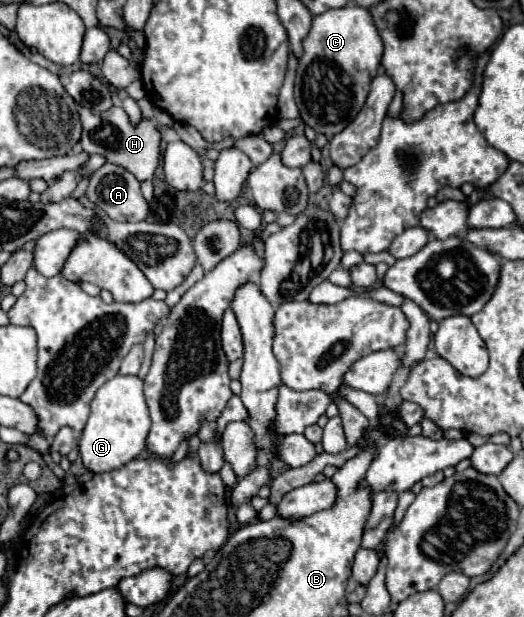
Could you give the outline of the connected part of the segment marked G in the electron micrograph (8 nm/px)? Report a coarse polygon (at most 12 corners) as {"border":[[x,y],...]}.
{"border":[[139,376],[107,380],[79,440],[87,470],[121,468],[151,428]]}

